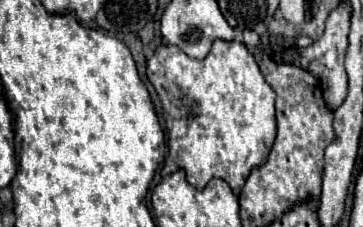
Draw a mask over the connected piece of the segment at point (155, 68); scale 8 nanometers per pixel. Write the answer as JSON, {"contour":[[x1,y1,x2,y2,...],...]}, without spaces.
{"contour":[[217,39,217,41,213,43,211,53,209,53,205,59,191,59,191,57,187,57,187,55,185,55,179,47,175,47,175,45,159,45,159,47,155,49,153,57,147,61,147,77,149,77,149,81,153,83,153,87,155,87,155,91,157,91,157,97,159,97,161,107,163,107,165,127,167,127,167,131,169,131,169,153,167,153,165,165,162,166,160,171,161,175,167,177,167,175,175,173,179,167,183,167,185,173,187,173,187,181,189,181,197,191,201,191,201,189,211,181,211,177,219,177,219,179,223,179,223,181,229,183,229,187,233,189,235,195,239,195,239,191,241,191,245,179,249,177,251,169,261,167,261,165,267,161,267,155,269,155,269,151,271,151,271,147,273,147,273,141,275,141,275,93,273,93,273,89,265,83,265,79,263,79,263,75,261,75,261,71,259,71,259,65,255,63,255,59,253,59,253,55,247,51,247,47,245,47,243,43,237,43,237,41]]}

